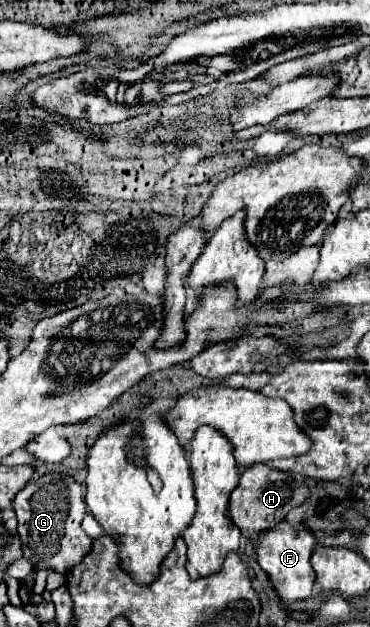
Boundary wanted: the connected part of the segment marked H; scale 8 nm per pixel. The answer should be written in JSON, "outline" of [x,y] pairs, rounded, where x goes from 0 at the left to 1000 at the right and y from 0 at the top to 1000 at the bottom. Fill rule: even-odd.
{"outline":[[[697,738],[697,745],[676,745],[676,751],[659,751],[643,777],[627,783],[616,825],[659,853],[665,850],[703,850],[703,847],[741,844],[757,831],[768,831],[768,825],[795,809],[811,809],[827,796],[832,796],[832,777],[827,774],[800,777],[795,761],[784,754],[730,748],[708,738]]]}

